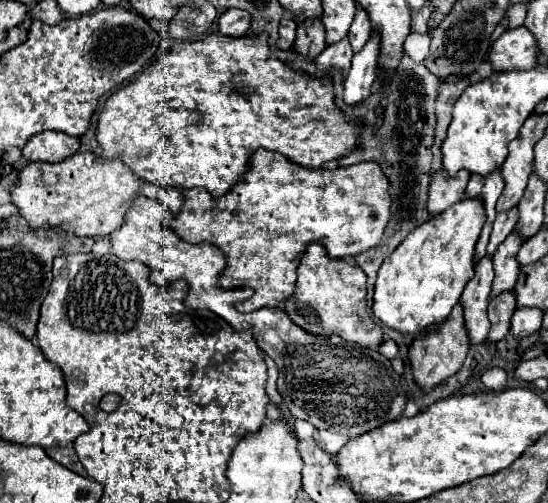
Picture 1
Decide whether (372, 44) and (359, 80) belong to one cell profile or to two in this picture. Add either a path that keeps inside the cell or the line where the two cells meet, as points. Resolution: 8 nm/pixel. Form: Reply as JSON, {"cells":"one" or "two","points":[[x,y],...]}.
{"cells":"one","points":[[358,78]]}

